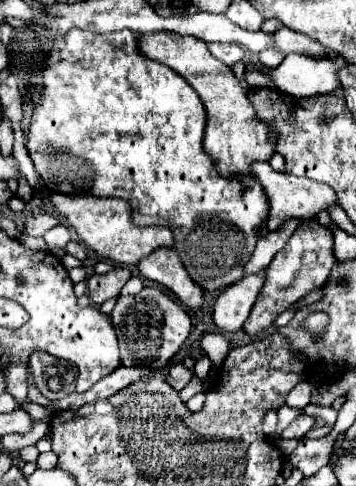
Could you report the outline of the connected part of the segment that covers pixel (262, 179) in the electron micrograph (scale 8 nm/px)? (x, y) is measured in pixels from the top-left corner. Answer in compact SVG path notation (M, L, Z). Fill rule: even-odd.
M255 163L253 173L255 173L257 181L263 185L263 189L267 191L267 197L269 197L269 205L271 205L269 229L271 231L279 229L289 219L297 219L299 223L317 221L319 211L329 211L333 205L337 205L335 191L329 185L321 185L321 183L311 181L311 179L295 177L295 175L289 175L289 173L277 173L277 171L271 169L269 163Z

